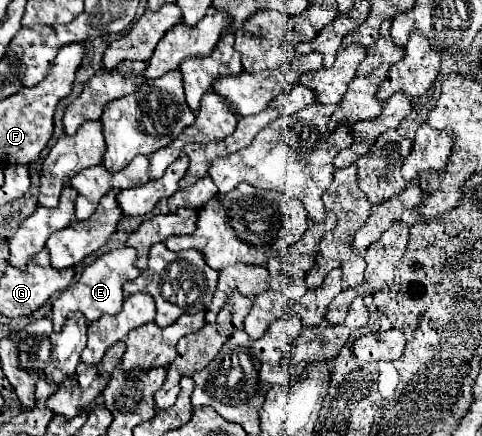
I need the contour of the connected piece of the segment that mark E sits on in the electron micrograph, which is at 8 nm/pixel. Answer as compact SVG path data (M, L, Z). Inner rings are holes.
M128 247L114 249L114 251L104 253L102 257L98 257L52 303L52 321L60 321L60 319L66 317L66 313L72 313L72 311L80 311L90 323L92 321L98 321L102 315L116 315L116 313L120 313L122 303L124 303L122 285L126 281L134 281L140 275L140 271L136 271L136 267L134 267L134 261L136 261L136 251L134 249L128 249Z

